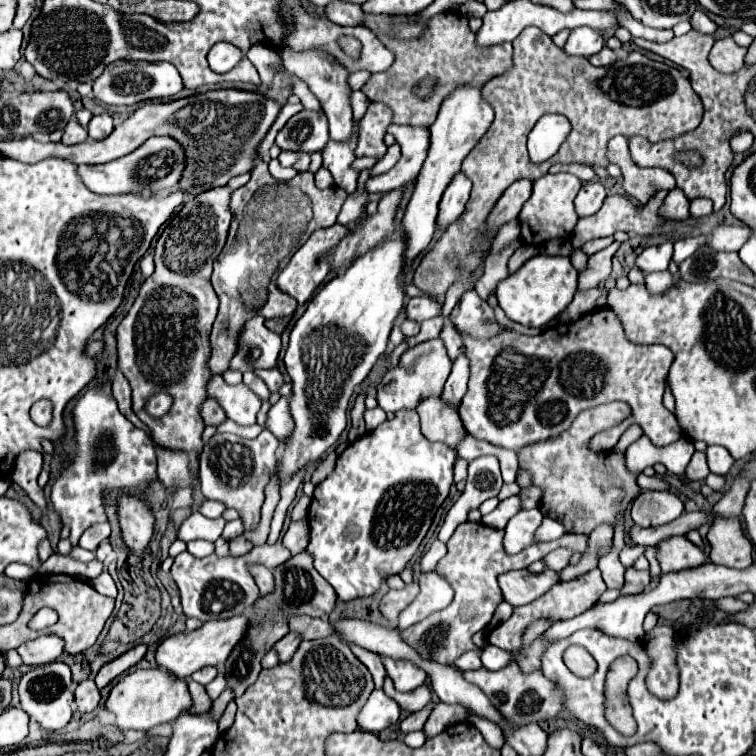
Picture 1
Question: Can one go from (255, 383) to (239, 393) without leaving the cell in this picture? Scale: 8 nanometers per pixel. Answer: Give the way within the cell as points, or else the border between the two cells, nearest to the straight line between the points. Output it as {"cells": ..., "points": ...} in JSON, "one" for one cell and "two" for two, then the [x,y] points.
{"cells":"two","points":[[244,382],[262,399],[262,407],[257,415],[257,424]]}

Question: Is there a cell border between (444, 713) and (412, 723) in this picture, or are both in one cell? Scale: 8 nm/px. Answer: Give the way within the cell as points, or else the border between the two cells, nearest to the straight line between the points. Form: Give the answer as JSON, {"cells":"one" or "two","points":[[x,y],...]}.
{"cells":"two","points":[[423,731],[427,719],[430,717],[430,714],[432,713],[434,703]]}

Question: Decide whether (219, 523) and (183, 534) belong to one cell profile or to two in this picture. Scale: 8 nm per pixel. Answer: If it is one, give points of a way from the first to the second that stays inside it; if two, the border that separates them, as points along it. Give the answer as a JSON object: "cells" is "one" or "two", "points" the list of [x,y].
{"cells":"one","points":[[201,529]]}

